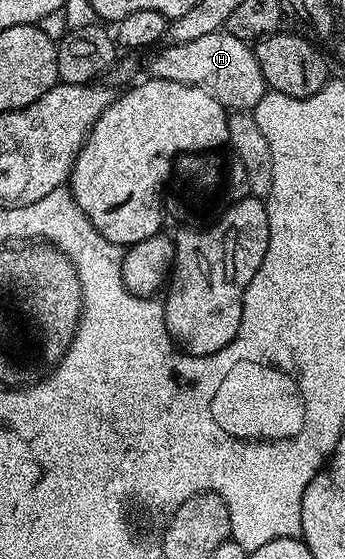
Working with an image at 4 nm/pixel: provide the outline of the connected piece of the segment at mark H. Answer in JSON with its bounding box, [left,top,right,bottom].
[147,32,266,112]

